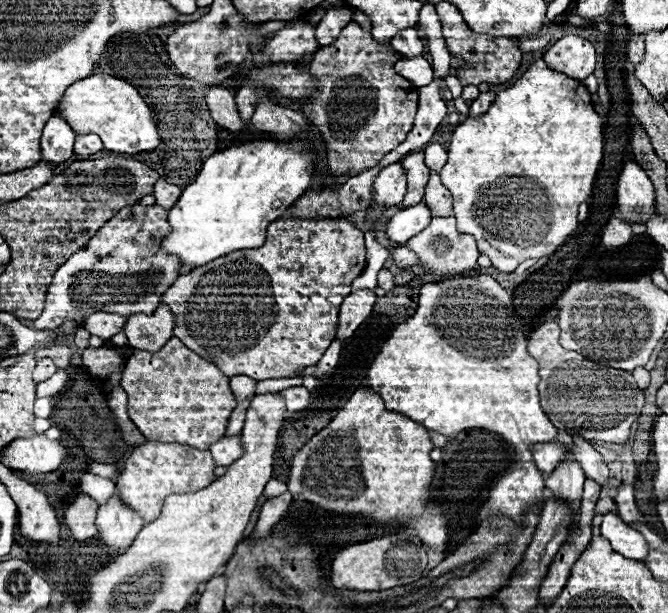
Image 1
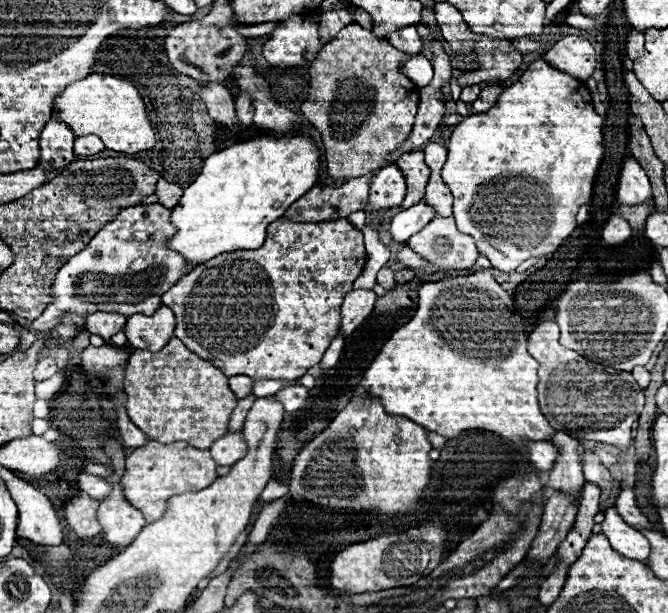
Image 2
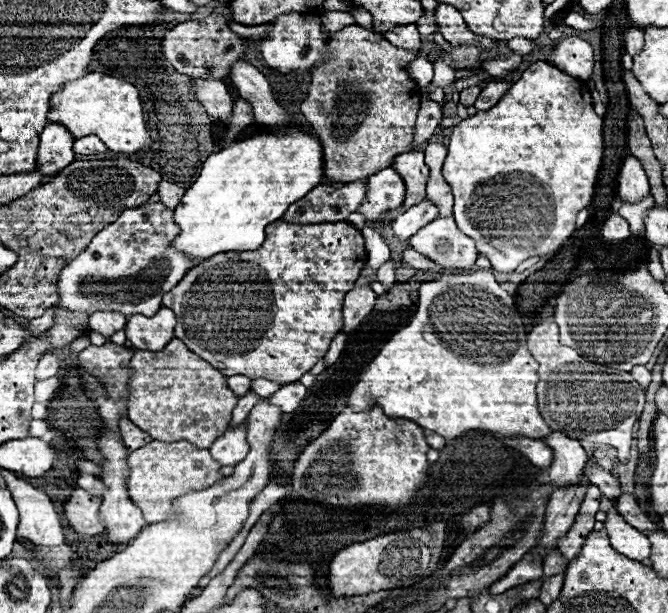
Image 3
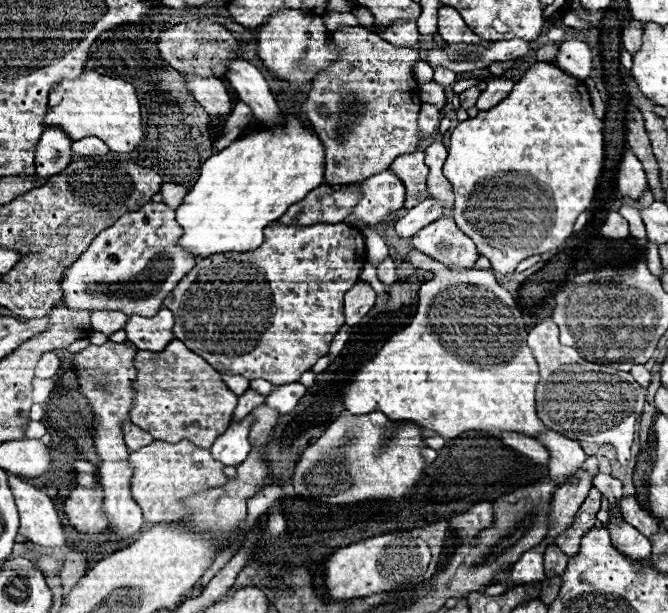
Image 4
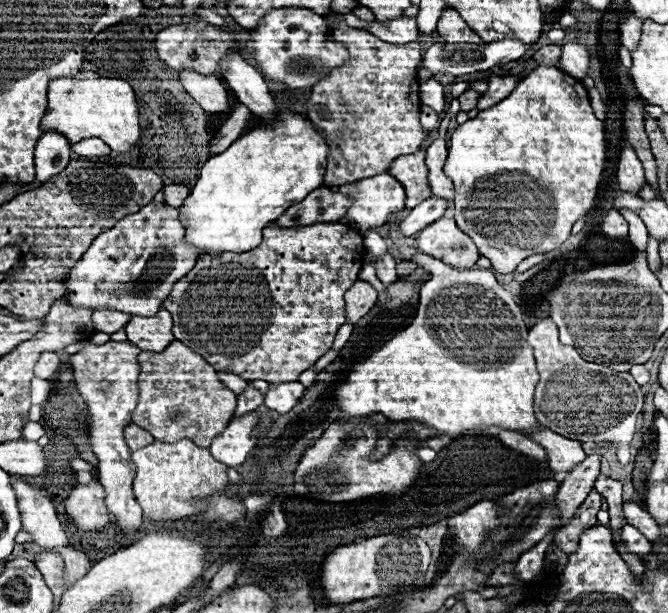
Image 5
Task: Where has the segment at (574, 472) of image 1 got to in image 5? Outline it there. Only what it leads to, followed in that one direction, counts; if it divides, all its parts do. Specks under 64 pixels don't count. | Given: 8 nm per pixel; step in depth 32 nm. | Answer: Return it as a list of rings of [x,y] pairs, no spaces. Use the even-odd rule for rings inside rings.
[[[548,428],[534,430],[528,438],[534,438],[534,442],[540,442],[540,446],[544,446],[544,450],[548,454],[550,468],[554,474],[560,474],[560,472],[566,474],[586,458],[580,442],[568,440]]]

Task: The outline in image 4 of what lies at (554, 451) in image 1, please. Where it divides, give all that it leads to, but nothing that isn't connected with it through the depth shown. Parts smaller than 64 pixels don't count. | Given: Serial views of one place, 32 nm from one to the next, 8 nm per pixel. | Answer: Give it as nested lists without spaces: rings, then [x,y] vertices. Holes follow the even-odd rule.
[[[502,432],[502,440],[506,446],[512,446],[514,450],[526,454],[528,458],[532,458],[536,464],[548,464],[548,450],[536,442],[534,438],[528,438],[524,434],[506,434]]]

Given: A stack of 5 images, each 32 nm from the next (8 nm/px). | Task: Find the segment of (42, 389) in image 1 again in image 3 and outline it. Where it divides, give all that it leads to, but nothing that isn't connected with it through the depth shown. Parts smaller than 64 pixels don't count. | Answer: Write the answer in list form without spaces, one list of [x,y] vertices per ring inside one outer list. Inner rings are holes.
[[[54,376],[54,378],[48,378],[48,380],[36,380],[34,388],[36,388],[36,400],[38,402],[46,402],[52,398],[52,394],[58,390],[60,386],[60,378]]]

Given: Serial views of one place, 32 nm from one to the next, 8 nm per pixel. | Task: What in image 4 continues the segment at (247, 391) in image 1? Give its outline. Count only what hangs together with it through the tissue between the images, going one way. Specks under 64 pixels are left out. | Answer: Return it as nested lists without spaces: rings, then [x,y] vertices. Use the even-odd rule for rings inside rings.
[[[222,374],[222,380],[228,384],[228,388],[234,392],[234,394],[244,394],[250,386],[250,380],[246,378],[240,378],[240,376],[234,376],[234,374]]]

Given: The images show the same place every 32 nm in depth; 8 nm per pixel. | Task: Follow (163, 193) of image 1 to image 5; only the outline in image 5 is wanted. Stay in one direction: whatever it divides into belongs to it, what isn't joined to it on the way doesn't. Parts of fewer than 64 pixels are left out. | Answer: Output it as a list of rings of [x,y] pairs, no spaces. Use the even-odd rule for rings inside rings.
[[[180,184],[164,186],[164,202],[168,206],[180,208],[184,204],[184,198],[188,198],[188,194],[190,194],[190,190],[186,186],[180,186]]]

